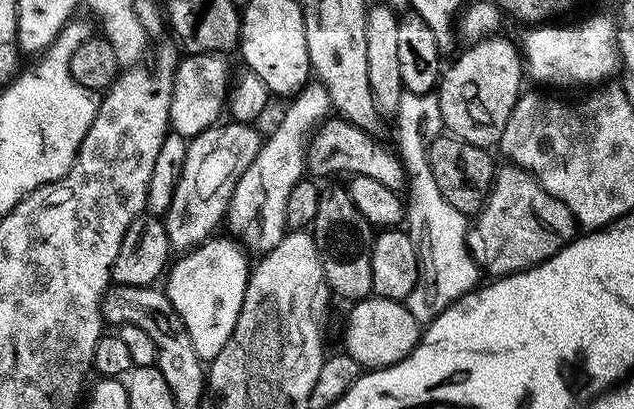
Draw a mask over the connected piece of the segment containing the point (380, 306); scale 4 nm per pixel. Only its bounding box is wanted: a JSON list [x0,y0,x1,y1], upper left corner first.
[342,296,424,371]

